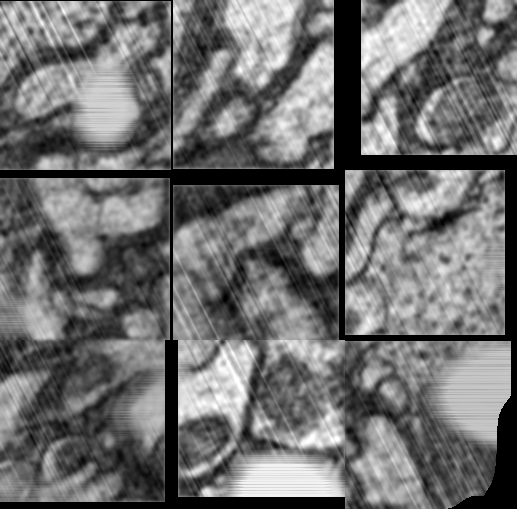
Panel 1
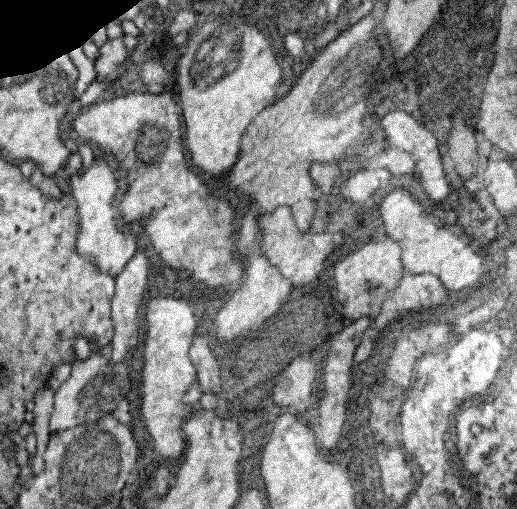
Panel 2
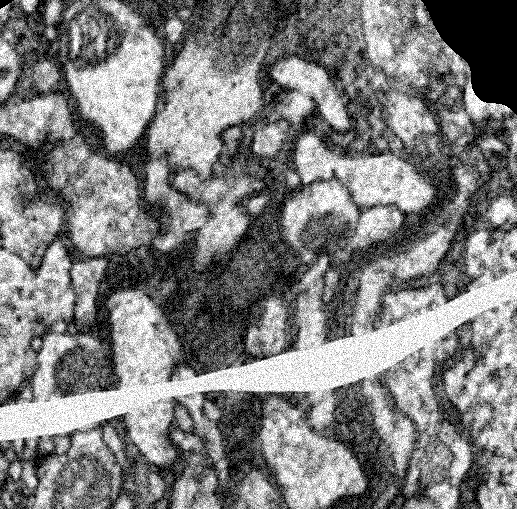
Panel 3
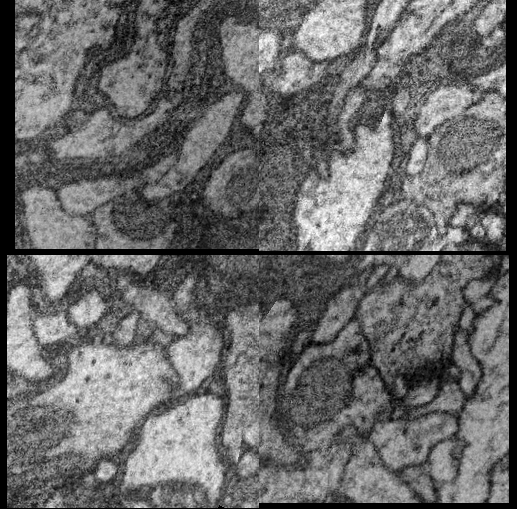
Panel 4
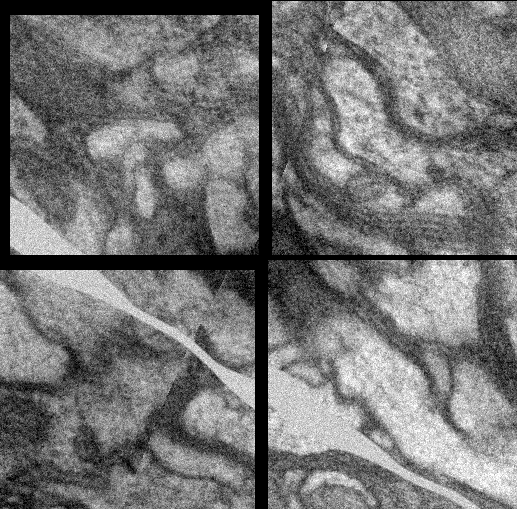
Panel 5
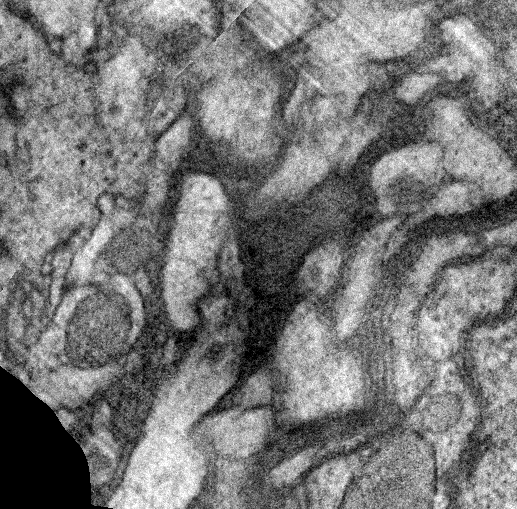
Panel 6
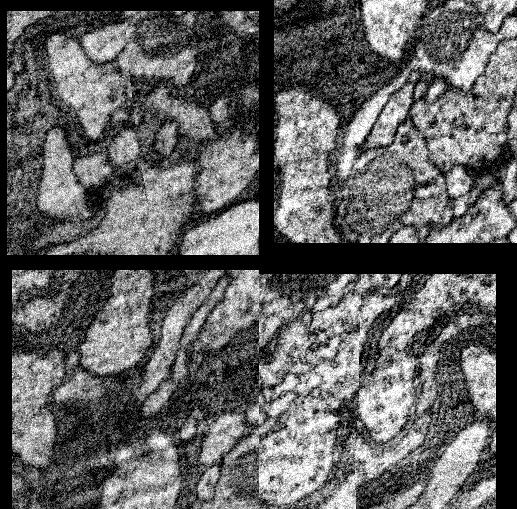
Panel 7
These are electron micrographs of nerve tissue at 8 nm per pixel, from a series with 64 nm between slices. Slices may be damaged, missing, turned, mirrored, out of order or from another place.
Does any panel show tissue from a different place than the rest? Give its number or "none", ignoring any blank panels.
none

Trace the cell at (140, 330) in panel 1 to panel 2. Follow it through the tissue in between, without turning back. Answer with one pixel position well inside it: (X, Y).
(325, 175)

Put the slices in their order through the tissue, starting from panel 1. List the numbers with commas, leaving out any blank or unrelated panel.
1, 5, 2, 6, 3, 4, 7

